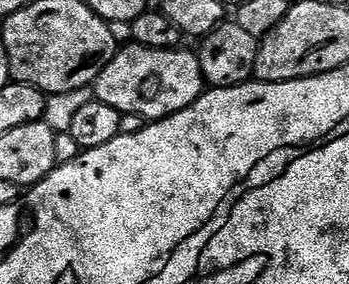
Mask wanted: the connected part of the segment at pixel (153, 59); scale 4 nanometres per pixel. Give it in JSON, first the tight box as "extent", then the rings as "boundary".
{"extent":[93,45,204,120],"boundary":[[[123,45],[98,74],[93,85],[95,99],[116,108],[122,115],[138,114],[147,120],[167,118],[188,108],[204,92],[204,79],[197,53],[182,49]]]}

